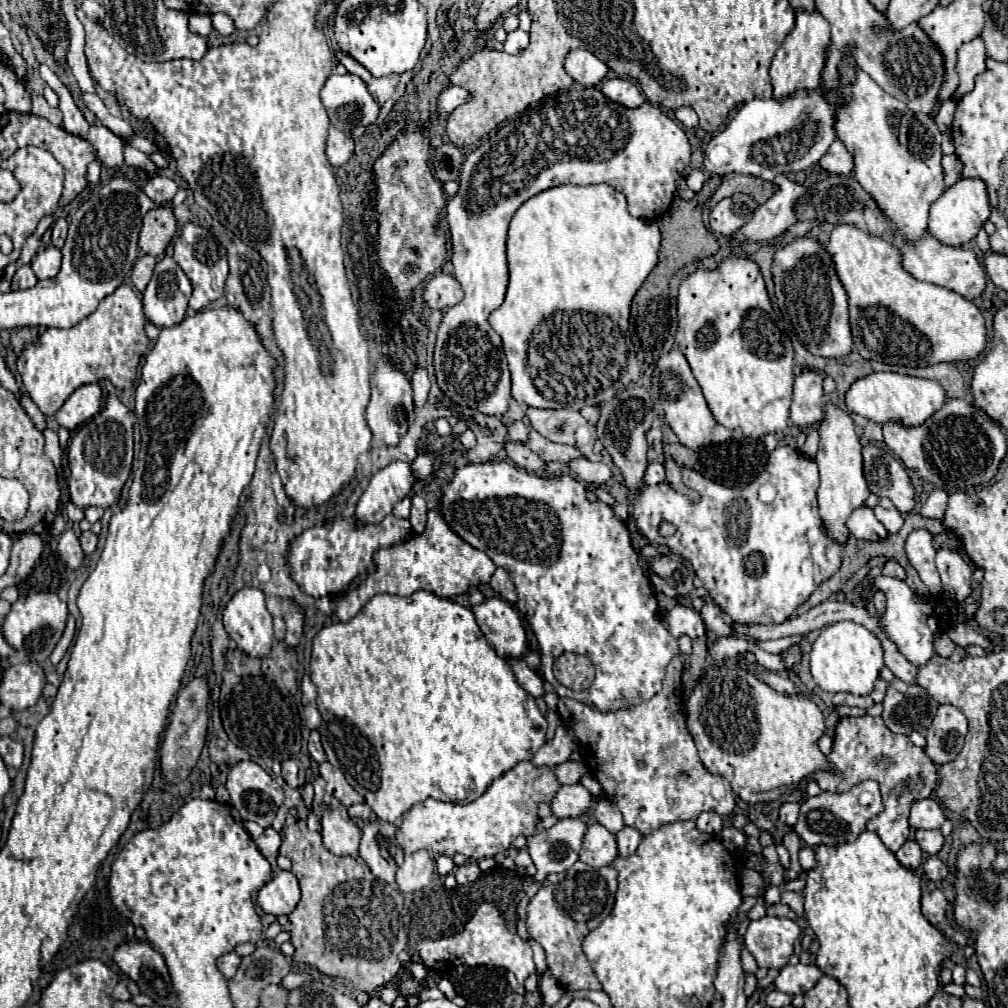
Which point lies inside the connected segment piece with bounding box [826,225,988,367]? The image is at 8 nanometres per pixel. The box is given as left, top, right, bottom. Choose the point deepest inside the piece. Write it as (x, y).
(896, 319)

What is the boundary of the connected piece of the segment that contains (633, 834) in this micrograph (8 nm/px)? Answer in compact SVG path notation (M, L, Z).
M624 827L616 833L616 841L618 841L618 855L620 857L628 857L636 851L638 843L640 843L642 835L638 833L638 829L634 827Z

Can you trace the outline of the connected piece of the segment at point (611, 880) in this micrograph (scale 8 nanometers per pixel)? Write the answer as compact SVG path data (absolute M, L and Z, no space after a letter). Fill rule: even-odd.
M576 861L562 875L548 875L542 889L532 897L528 905L528 933L542 945L552 975L566 989L602 989L590 961L582 953L584 937L596 929L614 907L614 893L618 873L614 867L594 869L582 861Z

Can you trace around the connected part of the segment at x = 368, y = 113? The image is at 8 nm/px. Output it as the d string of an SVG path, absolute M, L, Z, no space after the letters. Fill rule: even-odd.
M350 73L330 75L326 85L320 91L320 97L322 97L322 103L324 103L326 111L328 111L328 117L330 117L332 125L338 123L338 129L342 129L346 133L350 133L356 127L372 125L376 121L376 117L378 117L378 111L380 111L378 103L374 101L374 97L366 89L366 83L360 77L350 75Z

